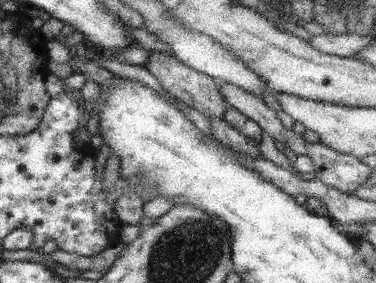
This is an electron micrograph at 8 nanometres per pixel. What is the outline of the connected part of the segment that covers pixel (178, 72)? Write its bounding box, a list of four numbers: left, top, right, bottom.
[145,51,262,142]

